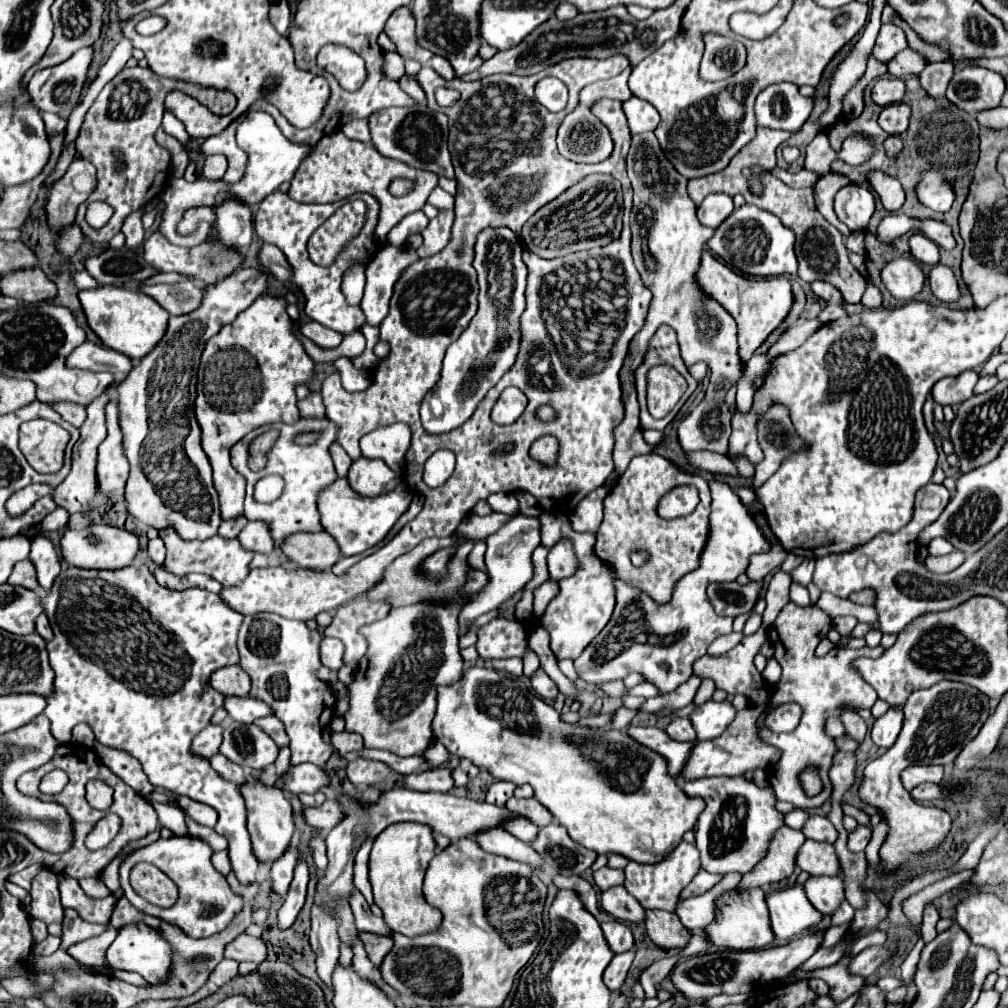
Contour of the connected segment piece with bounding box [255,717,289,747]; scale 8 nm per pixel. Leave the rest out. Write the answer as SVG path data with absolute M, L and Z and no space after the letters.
M263 717L263 719L257 719L255 725L259 725L279 747L287 747L287 733L285 733L285 727L283 723L277 719L277 717Z

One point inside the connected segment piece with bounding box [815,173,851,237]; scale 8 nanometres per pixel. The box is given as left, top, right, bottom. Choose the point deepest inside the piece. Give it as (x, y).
(826, 189)

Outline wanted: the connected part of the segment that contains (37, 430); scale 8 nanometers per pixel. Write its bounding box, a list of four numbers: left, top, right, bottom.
[19,421,69,473]

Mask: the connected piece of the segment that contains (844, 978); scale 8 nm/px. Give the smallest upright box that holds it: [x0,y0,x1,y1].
[817,955,865,1001]

